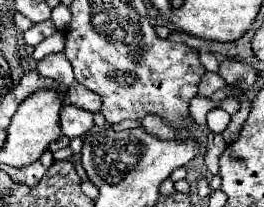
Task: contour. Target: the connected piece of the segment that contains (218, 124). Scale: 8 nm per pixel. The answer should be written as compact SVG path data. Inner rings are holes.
M215 108L215 110L211 110L209 114L207 114L207 128L217 128L219 130L219 134L227 128L227 124L231 122L231 116L225 112L225 110L221 110L221 108Z

